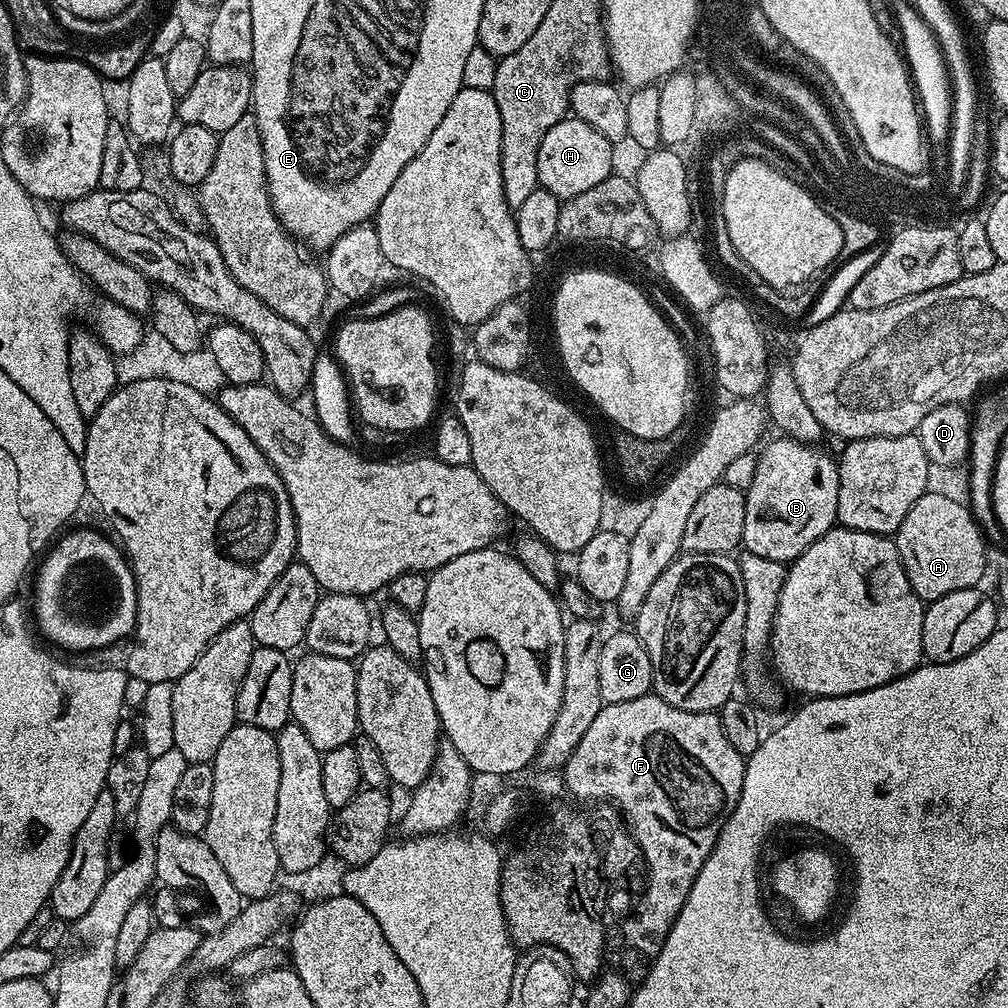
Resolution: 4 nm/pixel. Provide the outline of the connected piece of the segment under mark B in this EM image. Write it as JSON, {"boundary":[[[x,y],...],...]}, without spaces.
{"boundary":[[[780,438],[784,440],[776,440],[773,444],[765,443],[763,445],[764,453],[759,453],[758,470],[755,471],[754,482],[750,482],[748,491],[744,497],[746,502],[746,530],[744,531],[743,551],[750,554],[758,554],[758,558],[770,558],[787,565],[789,562],[796,560],[808,549],[814,542],[818,542],[818,538],[822,538],[836,524],[836,511],[838,510],[838,470],[836,469],[837,461],[832,460],[824,452],[819,452],[819,447],[811,444],[805,444],[799,438]]]}

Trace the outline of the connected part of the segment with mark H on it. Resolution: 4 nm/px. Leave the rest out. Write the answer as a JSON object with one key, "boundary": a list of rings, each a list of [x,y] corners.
{"boundary":[[[575,118],[560,120],[542,138],[542,146],[538,146],[538,178],[540,187],[550,190],[550,194],[559,196],[561,201],[571,196],[586,194],[598,182],[613,175],[612,152],[614,146],[594,126],[586,126],[586,122]]]}

